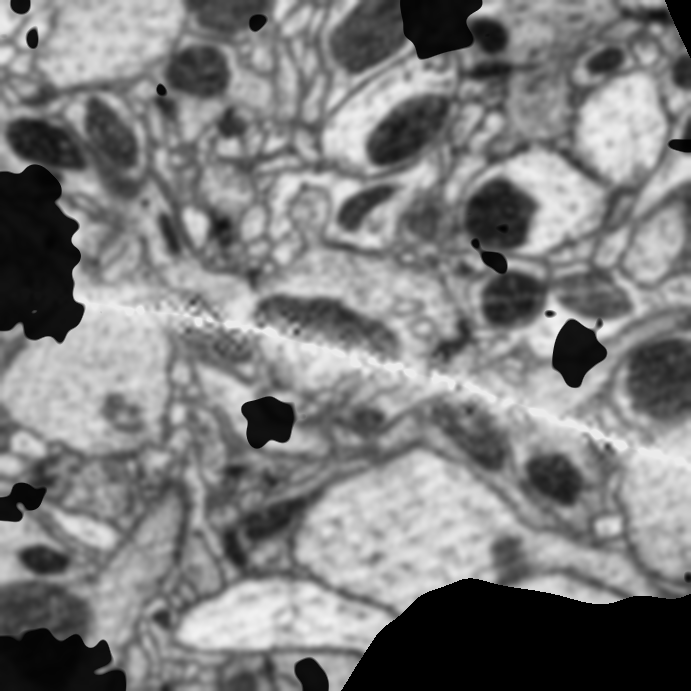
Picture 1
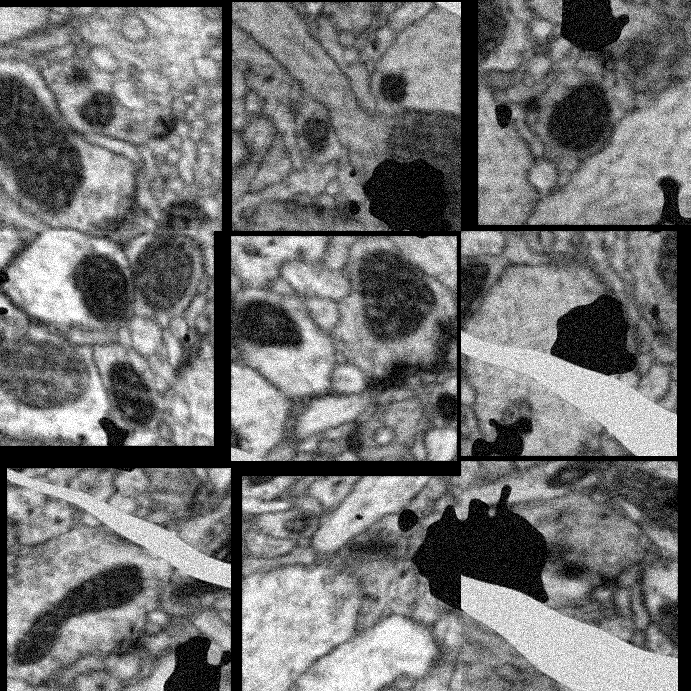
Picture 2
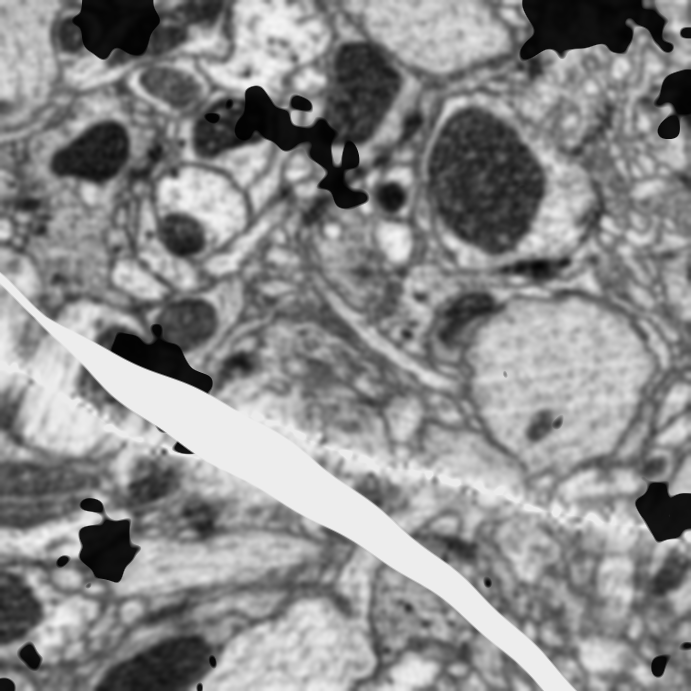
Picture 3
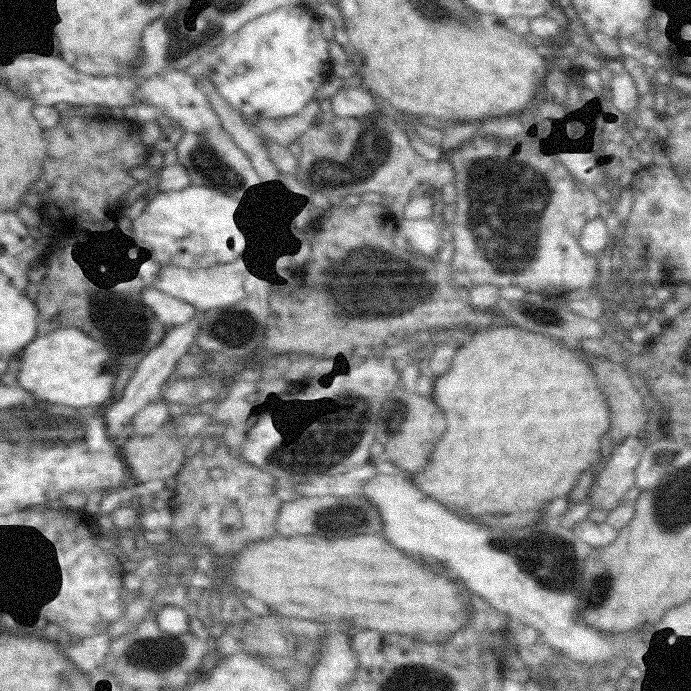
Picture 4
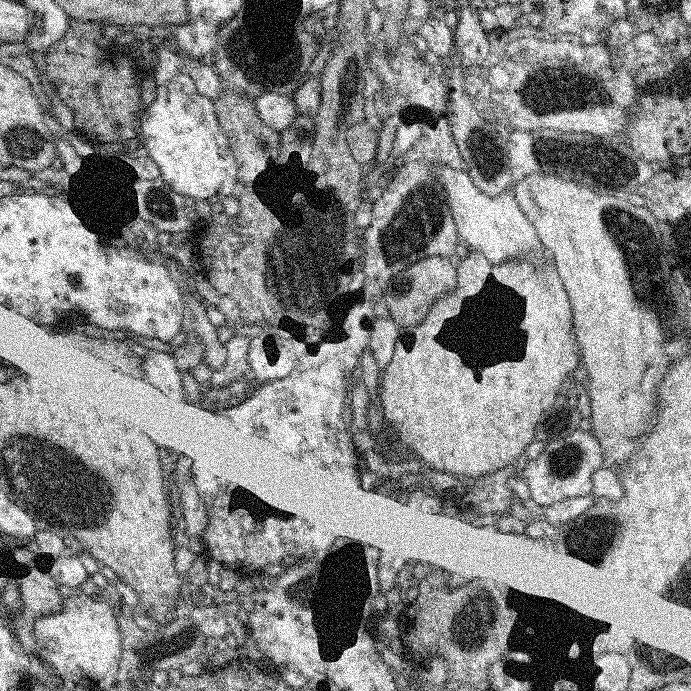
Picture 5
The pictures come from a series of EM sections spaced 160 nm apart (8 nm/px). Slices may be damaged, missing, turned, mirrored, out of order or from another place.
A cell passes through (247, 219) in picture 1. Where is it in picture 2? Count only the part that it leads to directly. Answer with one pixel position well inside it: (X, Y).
(132, 483)

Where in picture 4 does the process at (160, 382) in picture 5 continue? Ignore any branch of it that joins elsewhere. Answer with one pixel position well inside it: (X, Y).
(352, 103)

